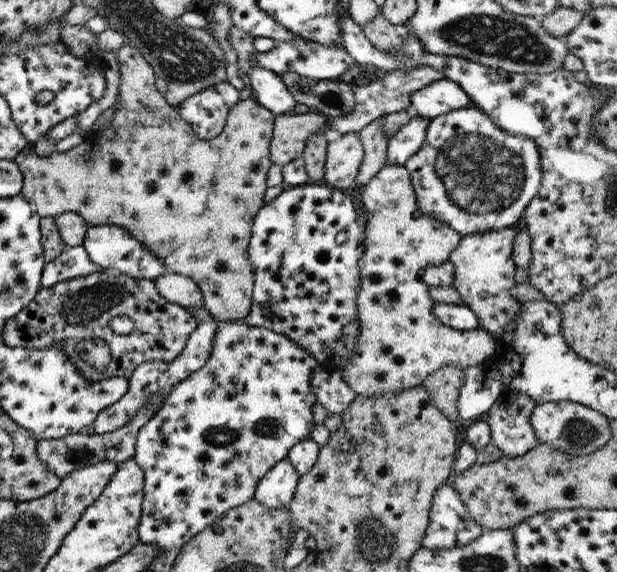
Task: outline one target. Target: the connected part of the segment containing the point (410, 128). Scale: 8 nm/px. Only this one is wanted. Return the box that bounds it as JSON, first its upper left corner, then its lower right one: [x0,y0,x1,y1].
[386,115,430,166]

